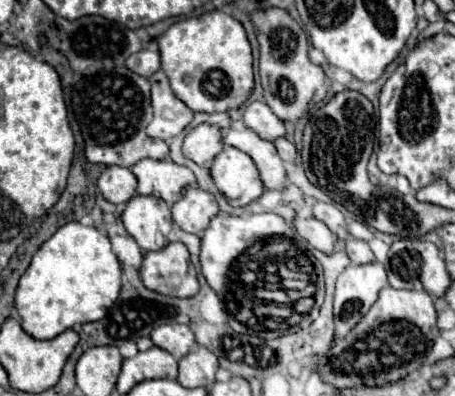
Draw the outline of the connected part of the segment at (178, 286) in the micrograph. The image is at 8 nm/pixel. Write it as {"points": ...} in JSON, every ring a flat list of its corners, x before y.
{"points":[[171,241,159,251,147,251,139,273,143,285,161,295,193,297,199,291,189,251,179,241]]}

